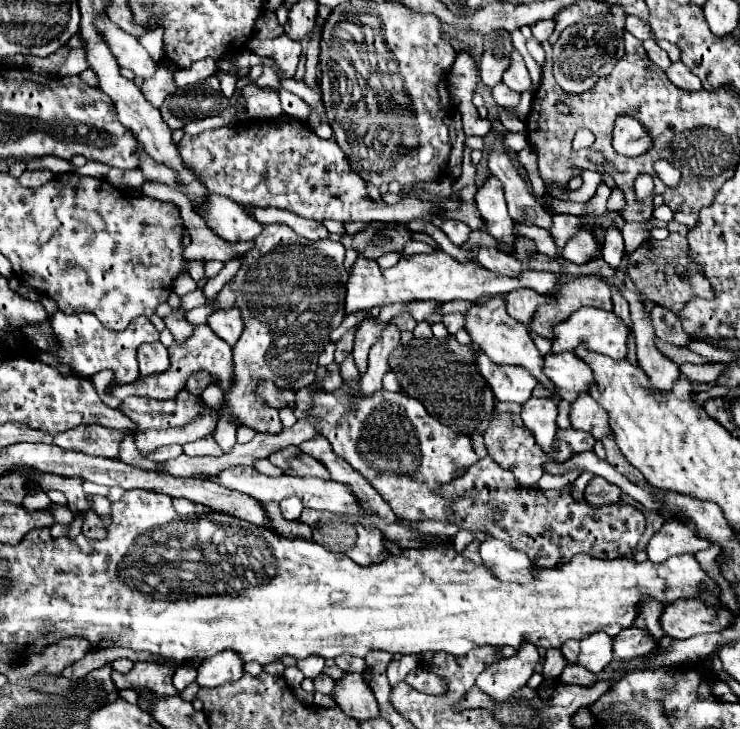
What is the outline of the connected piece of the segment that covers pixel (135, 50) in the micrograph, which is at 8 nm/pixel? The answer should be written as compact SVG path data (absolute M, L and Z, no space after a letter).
M103 19L103 35L107 35L107 43L111 43L111 51L115 51L121 67L131 69L141 79L155 75L155 61L147 55L147 51L133 35L125 35L125 31L119 31L119 27L115 27L109 19Z

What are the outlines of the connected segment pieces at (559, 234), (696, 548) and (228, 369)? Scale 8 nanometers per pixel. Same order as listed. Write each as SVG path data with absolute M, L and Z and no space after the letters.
M553 215L553 227L551 227L551 235L555 235L555 243L559 243L559 247L563 249L567 245L567 241L579 233L581 229L589 229L587 227L587 219L583 217L575 217L575 215Z
M665 521L665 525L651 537L647 545L647 555L649 561L663 563L671 555L695 555L709 545L711 543L707 539L695 535L695 529L691 525L685 525L681 521Z
M205 325L195 327L193 335L185 343L173 343L169 347L169 359L171 359L171 365L169 365L169 369L165 373L147 375L147 377L137 379L135 383L109 383L105 387L105 393L111 395L111 397L117 397L117 399L125 399L127 395L145 395L145 397L155 397L155 399L169 399L169 397L177 395L185 387L185 381L189 379L189 375L197 373L197 371L207 371L211 377L215 377L223 391L229 391L231 385L233 385L231 345L223 343L223 339L219 339Z

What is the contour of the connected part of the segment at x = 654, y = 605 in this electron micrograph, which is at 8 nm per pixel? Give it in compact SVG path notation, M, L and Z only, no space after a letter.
M647 599L647 601L639 607L639 615L637 615L639 619L635 619L635 627L645 629L649 635L655 637L655 641L665 635L665 631L659 627L661 609L663 609L661 603L657 603L655 599Z

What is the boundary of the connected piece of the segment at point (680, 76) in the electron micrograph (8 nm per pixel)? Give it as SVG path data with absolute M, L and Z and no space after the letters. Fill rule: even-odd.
M681 61L673 63L673 67L667 69L667 77L671 79L673 85L677 85L683 91L691 91L693 93L693 91L701 91L703 89L701 81L691 71L687 71L687 67Z

